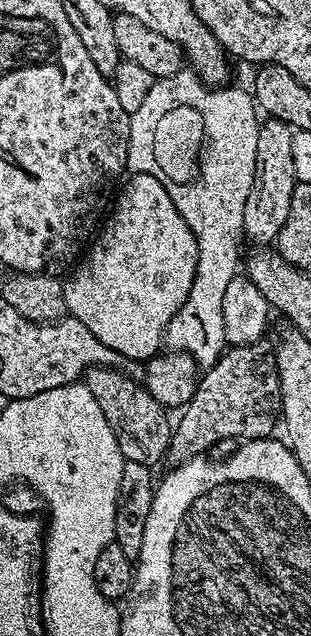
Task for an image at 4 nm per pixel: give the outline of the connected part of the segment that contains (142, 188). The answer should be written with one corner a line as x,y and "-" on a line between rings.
138,173
129,176
119,186
114,204
91,245
87,250
88,258
86,253
75,266
76,274
64,281
65,310
79,324
90,327
99,341
116,352
117,358
129,357
142,363
149,357
157,356
164,345
164,332
170,319
174,319
190,295
198,267
198,243
190,227
186,227
186,219
182,219
178,207
174,207
174,199
170,199
166,187
162,187
154,175

